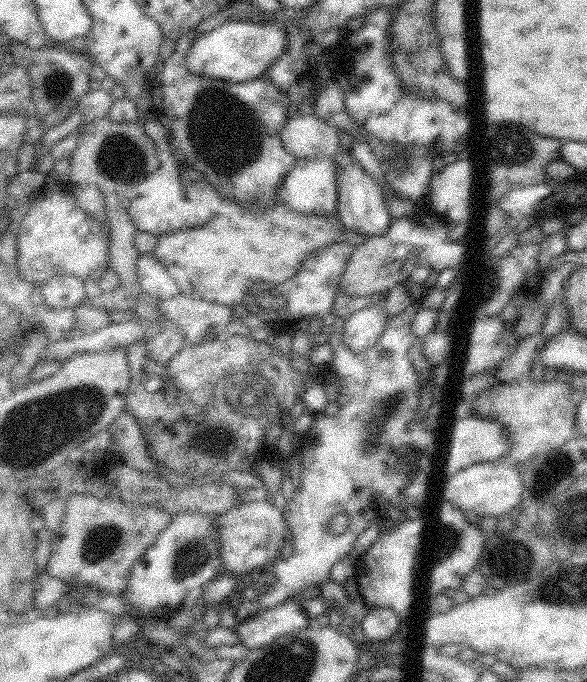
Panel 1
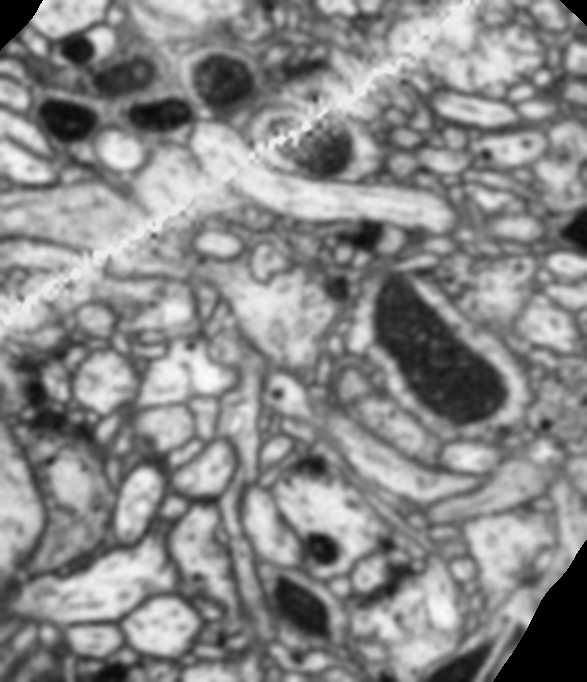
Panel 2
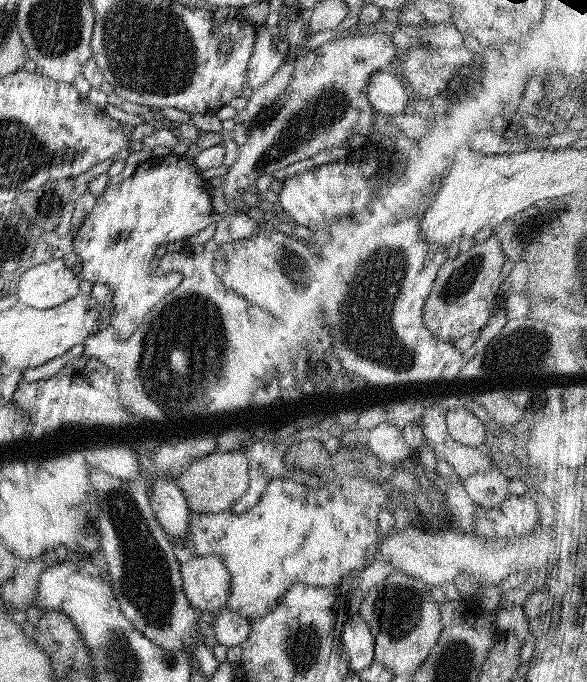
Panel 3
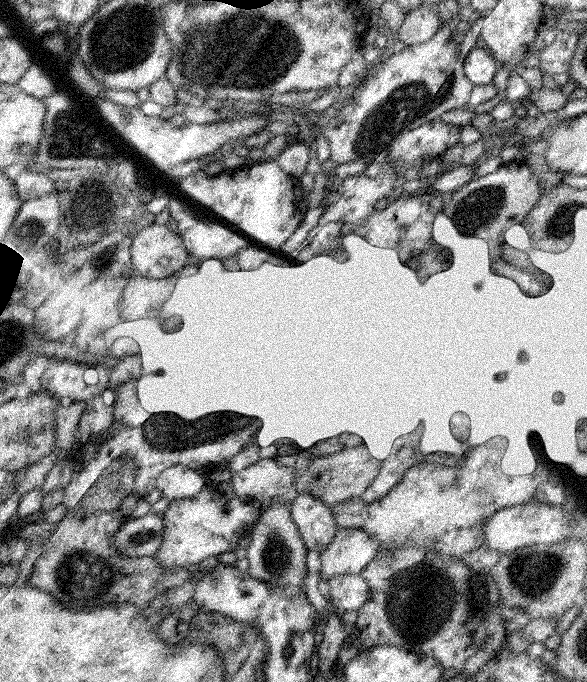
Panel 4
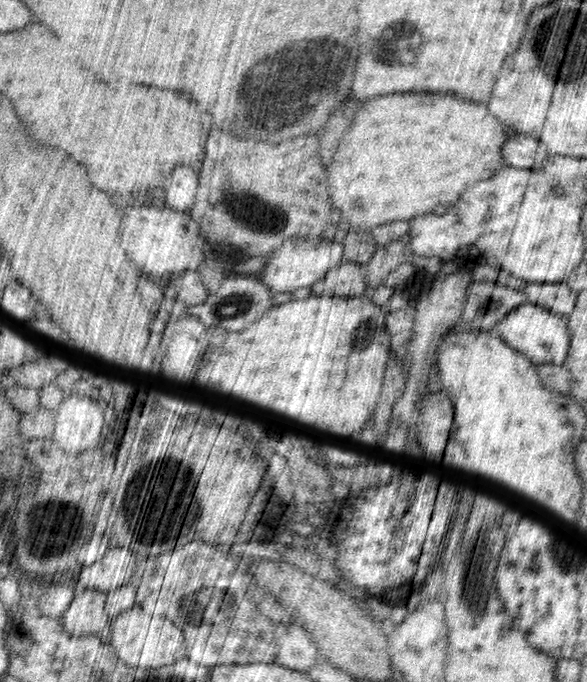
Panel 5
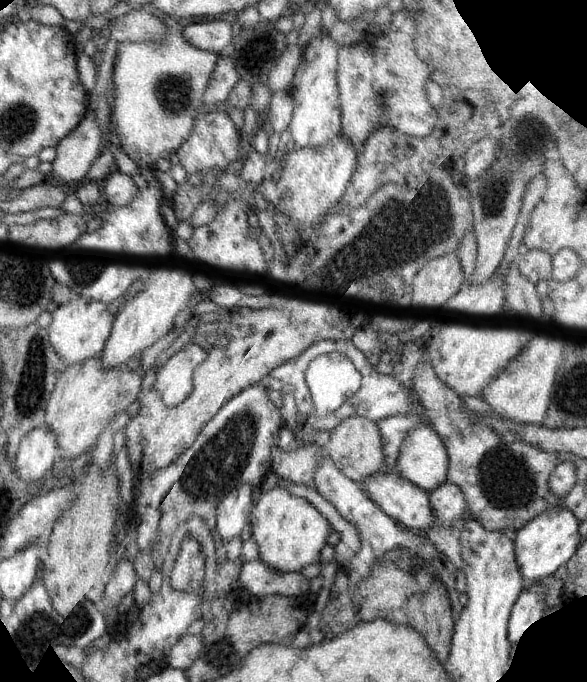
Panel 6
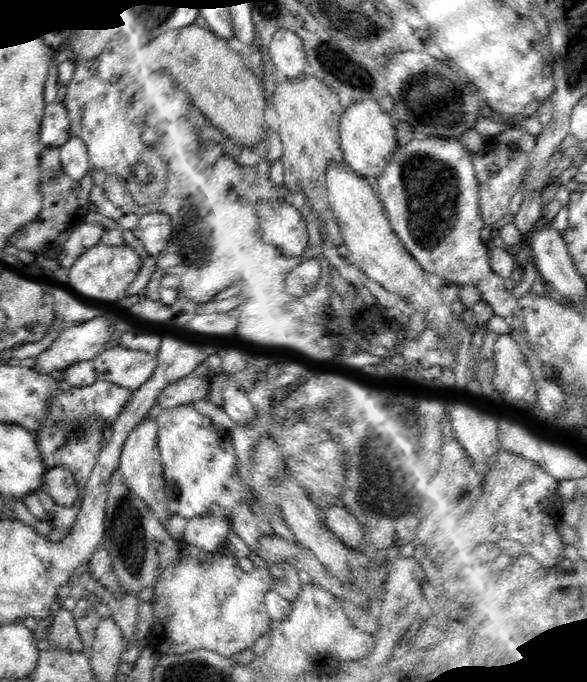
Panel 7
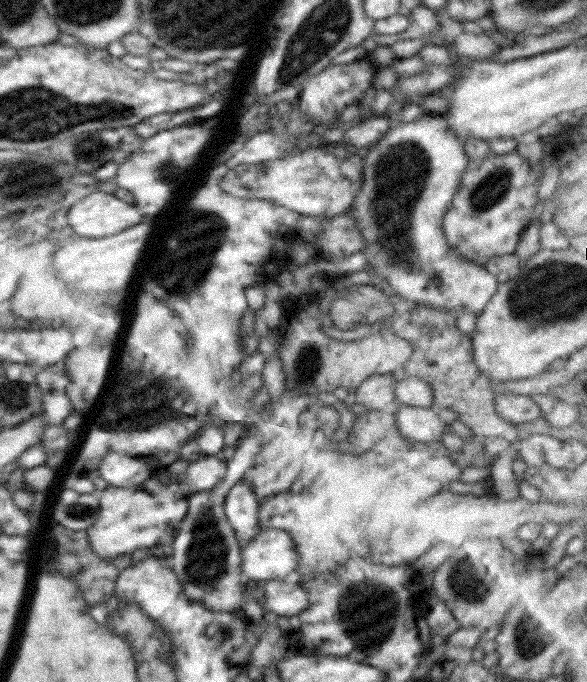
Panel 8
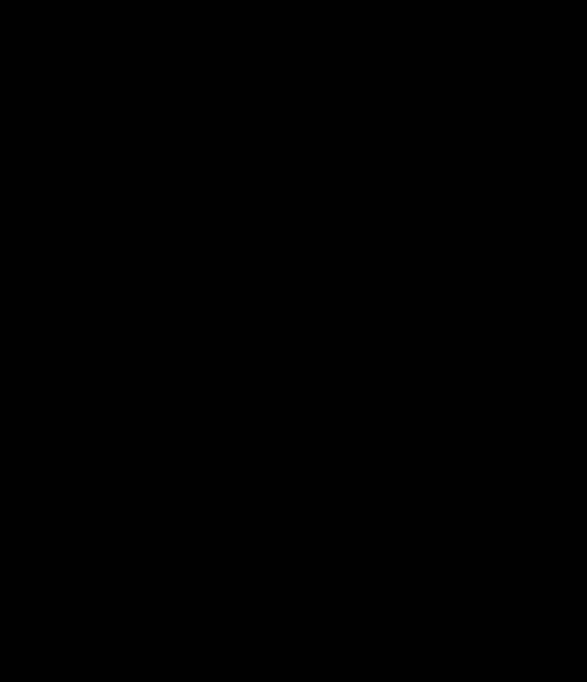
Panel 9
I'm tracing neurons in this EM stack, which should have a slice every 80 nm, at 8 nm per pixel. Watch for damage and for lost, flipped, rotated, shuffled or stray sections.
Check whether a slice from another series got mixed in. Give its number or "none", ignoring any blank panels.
5

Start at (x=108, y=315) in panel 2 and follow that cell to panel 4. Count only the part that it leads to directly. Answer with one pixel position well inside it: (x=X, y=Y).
(x=177, y=483)

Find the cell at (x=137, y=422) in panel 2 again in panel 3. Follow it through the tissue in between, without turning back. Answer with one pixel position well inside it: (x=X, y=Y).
(x=213, y=486)

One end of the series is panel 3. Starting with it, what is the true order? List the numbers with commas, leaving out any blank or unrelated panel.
3, 8, 4, 1, 6, 7, 2

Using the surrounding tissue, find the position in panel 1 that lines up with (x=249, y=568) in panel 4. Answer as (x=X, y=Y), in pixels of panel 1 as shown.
(x=430, y=147)

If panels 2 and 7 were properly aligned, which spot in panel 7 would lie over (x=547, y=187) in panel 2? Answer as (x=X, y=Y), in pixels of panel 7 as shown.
(x=561, y=394)

